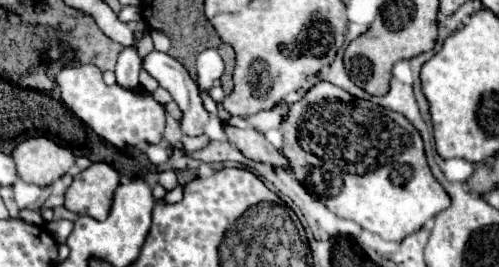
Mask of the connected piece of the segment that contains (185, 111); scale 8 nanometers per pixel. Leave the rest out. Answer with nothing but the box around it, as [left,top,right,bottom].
[142,50,210,136]

